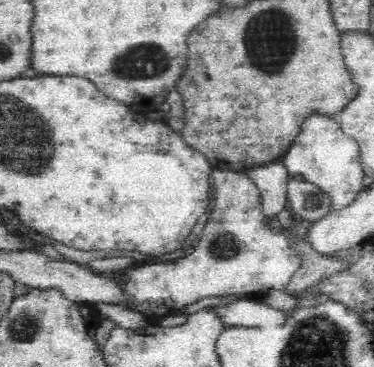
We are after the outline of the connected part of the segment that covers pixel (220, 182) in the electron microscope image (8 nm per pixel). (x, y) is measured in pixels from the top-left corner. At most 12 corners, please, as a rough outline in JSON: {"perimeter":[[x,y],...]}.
{"perimeter":[[215,168],[190,255],[121,274],[145,318],[266,298],[302,261],[244,172]]}

